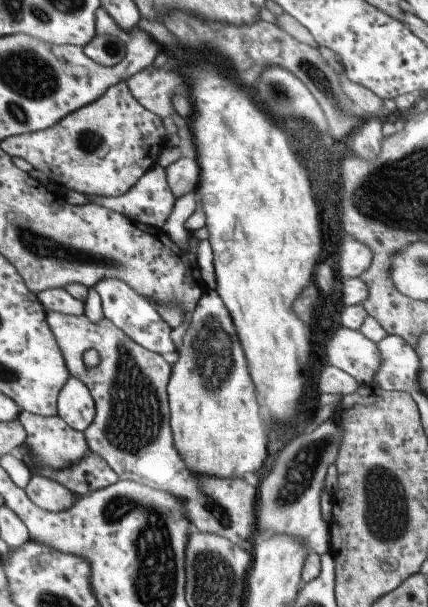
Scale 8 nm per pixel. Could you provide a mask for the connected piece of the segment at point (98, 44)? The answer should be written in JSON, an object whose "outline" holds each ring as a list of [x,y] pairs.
{"outline":[[[123,31],[120,36],[102,34],[97,36],[90,45],[84,47],[84,52],[102,66],[113,67],[119,65],[126,58],[130,43],[130,33]]]}

